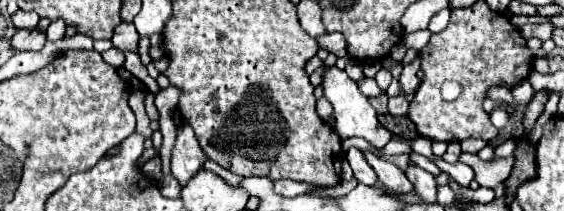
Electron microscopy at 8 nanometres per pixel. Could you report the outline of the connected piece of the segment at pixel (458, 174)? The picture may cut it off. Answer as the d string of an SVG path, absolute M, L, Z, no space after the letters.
M436 161L436 165L450 173L454 177L454 181L458 181L460 185L468 185L472 179L474 179L474 171L470 165L464 163L456 163L456 165L450 165L450 163L444 163L444 161Z

